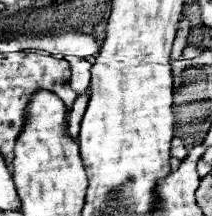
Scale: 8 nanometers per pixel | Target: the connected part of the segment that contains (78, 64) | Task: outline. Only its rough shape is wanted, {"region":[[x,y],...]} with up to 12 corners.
{"region":[[68,55],[72,89],[84,93],[90,85],[90,67],[84,57]]}

